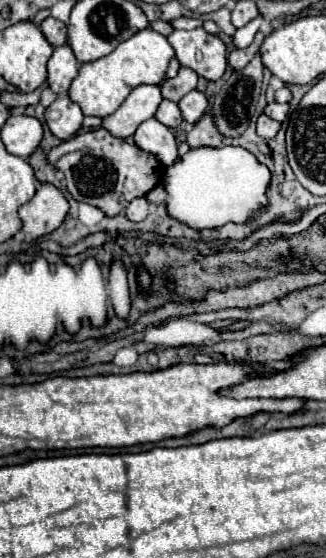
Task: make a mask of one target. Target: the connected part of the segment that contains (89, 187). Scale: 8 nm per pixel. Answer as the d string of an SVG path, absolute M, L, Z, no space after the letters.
M105 128L77 134L47 152L47 160L65 174L69 194L85 204L105 212L105 216L121 214L133 198L153 190L165 174L165 166L149 152L127 140L113 138Z

